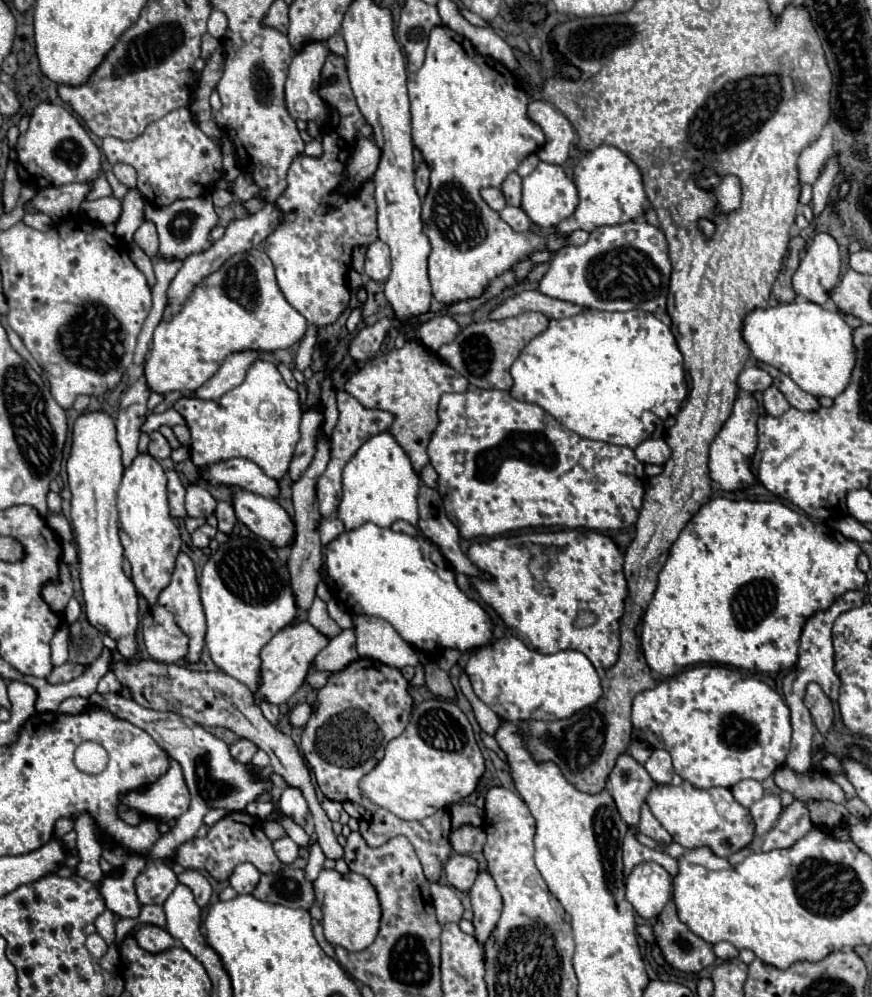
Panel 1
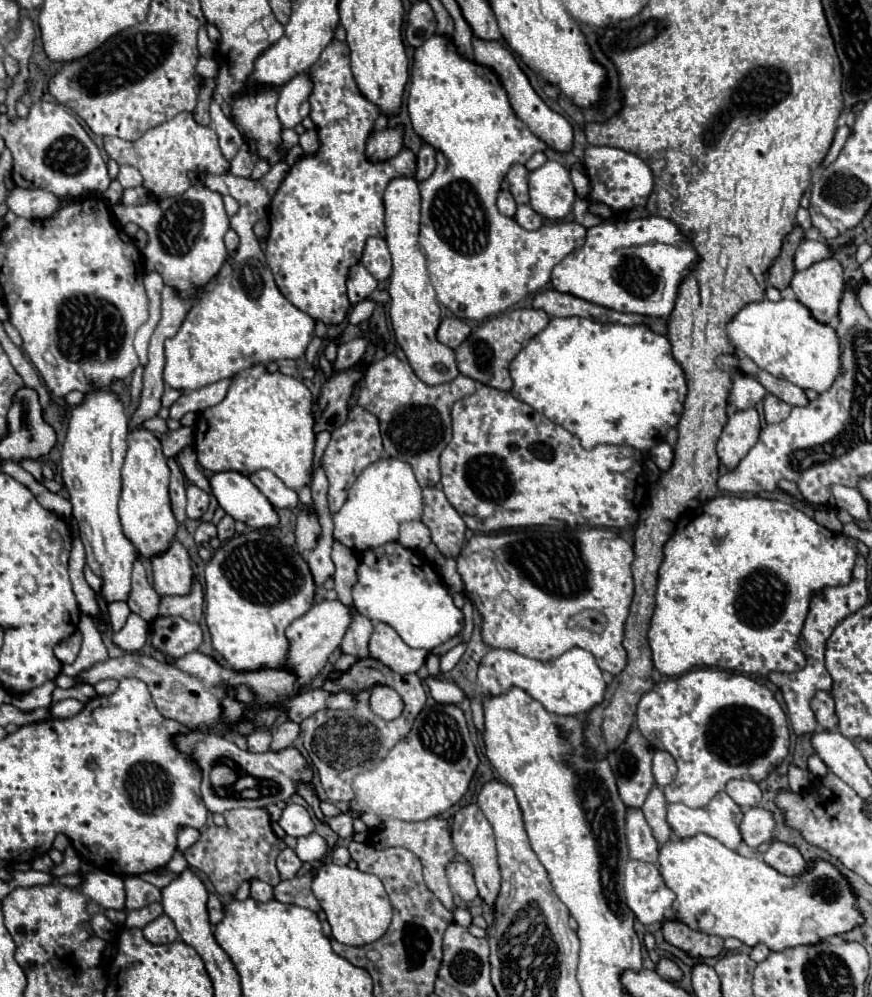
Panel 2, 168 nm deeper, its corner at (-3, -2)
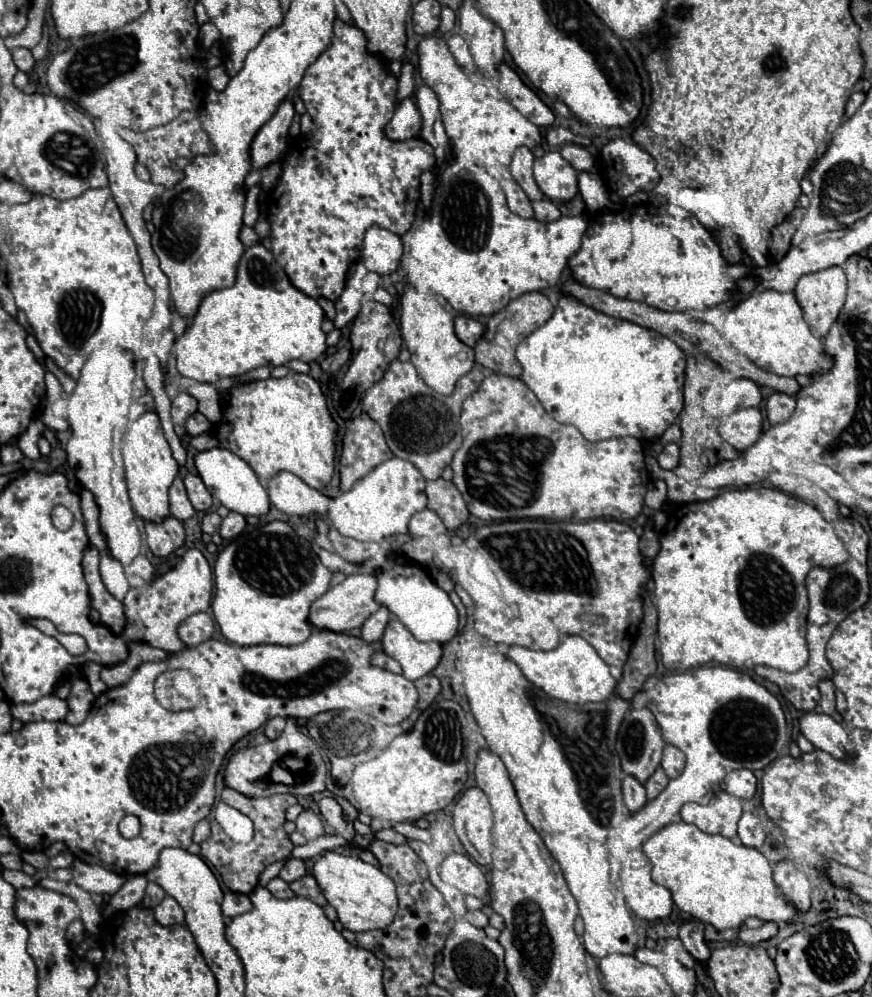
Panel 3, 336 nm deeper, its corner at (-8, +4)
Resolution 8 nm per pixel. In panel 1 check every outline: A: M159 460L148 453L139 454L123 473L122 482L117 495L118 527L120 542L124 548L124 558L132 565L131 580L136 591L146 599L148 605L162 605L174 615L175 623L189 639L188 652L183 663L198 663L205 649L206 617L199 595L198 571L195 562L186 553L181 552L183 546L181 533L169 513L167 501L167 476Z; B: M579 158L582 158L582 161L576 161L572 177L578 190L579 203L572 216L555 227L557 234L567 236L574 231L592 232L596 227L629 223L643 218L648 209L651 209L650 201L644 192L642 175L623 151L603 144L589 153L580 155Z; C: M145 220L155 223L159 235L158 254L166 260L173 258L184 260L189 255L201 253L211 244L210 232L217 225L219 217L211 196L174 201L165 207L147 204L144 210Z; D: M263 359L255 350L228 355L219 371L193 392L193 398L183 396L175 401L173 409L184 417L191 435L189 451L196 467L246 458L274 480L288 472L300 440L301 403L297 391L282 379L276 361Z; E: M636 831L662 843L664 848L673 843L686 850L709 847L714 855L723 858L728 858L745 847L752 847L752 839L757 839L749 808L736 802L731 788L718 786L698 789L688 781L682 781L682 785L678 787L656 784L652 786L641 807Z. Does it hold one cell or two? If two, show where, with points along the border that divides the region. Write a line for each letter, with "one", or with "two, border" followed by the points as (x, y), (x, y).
A: two, border (181, 552), (175, 558), (175, 566), (169, 583), (157, 596), (157, 603)
B: one
C: one
D: two, border (260, 355), (248, 367), (240, 384), (230, 388), (218, 398), (193, 398)
E: two, border (645, 802), (653, 817), (674, 842)

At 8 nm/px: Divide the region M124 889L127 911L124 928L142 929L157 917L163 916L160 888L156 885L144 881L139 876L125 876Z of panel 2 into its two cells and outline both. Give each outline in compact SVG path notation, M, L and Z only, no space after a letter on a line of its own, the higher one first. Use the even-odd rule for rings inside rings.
M125 876L124 889L126 892L126 911L136 911L151 903L161 902L160 888L144 881L139 876Z
M160 902L151 903L147 907L142 907L141 909L136 909L136 911L127 912L127 921L124 923L124 928L139 928L145 927L157 919L159 916L163 916L163 906Z

